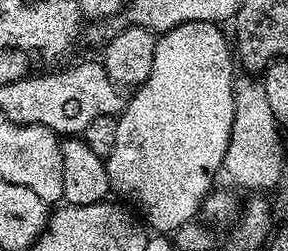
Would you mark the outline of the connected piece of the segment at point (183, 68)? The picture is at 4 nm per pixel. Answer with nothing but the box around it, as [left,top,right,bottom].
[105,23,235,233]

